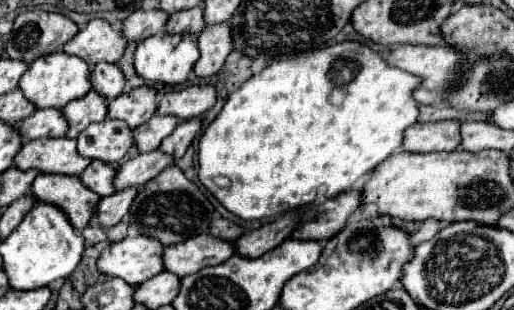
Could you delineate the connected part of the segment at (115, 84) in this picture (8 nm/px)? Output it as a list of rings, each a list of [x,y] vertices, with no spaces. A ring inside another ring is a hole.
[[[98,62],[92,70],[90,80],[92,80],[92,88],[110,100],[120,96],[126,86],[126,76],[118,68],[118,64],[108,64],[108,62]]]

